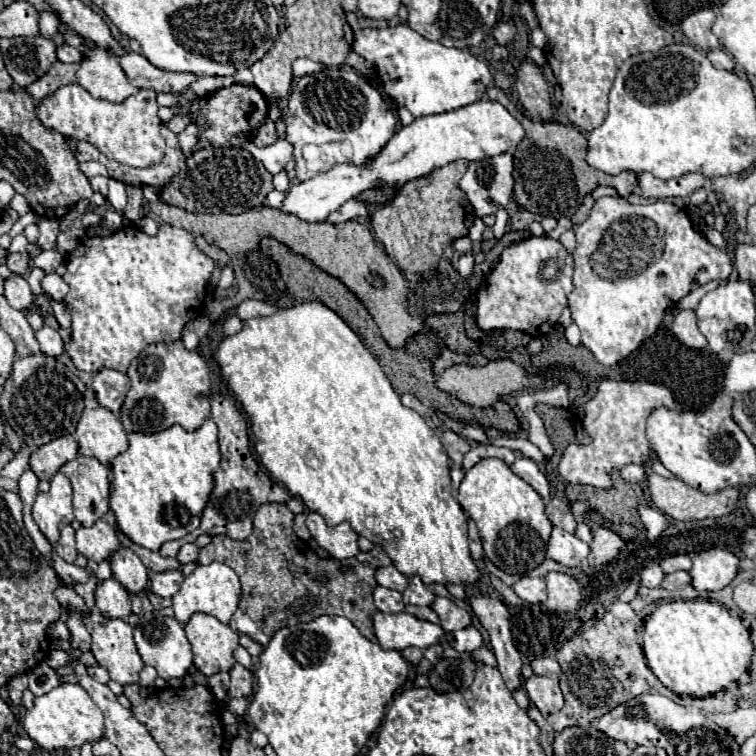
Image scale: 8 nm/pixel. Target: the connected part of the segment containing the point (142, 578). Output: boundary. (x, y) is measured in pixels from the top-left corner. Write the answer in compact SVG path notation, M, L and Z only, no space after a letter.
M120 547L112 557L112 575L116 581L120 581L130 593L142 593L148 585L148 569L142 565L140 557L128 549Z

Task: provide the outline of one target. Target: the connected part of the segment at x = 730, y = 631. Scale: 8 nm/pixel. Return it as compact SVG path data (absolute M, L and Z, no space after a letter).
M676 599L676 601L658 605L656 611L644 619L642 639L644 639L642 647L644 647L648 667L660 679L660 683L668 687L674 693L674 697L678 697L678 699L672 699L678 704L682 703L678 695L706 697L738 681L738 677L748 669L750 657L754 653L750 633L742 625L742 619L736 615L730 615L730 611L724 605L716 601L708 601L708 599Z

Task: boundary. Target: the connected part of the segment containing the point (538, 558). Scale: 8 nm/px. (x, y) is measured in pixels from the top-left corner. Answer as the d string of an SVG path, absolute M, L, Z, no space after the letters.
M482 459L468 469L458 489L458 503L476 521L484 553L496 567L506 573L526 575L544 561L552 523L544 515L540 495L516 473L512 473L504 461Z

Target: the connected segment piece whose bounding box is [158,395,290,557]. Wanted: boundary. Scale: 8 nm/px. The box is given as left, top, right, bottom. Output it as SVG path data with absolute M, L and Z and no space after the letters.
M224 395L212 397L212 419L218 425L218 441L220 441L220 453L222 461L220 467L214 471L214 489L210 493L210 501L202 513L200 527L192 533L188 533L182 539L168 541L160 547L160 555L164 557L176 557L180 545L196 541L200 533L208 535L228 535L232 539L246 539L252 531L252 517L264 503L286 503L290 499L290 493L278 483L272 481L268 473L260 469L256 459L250 453L250 439L248 439L248 423L244 423L242 413L238 411L234 399Z

